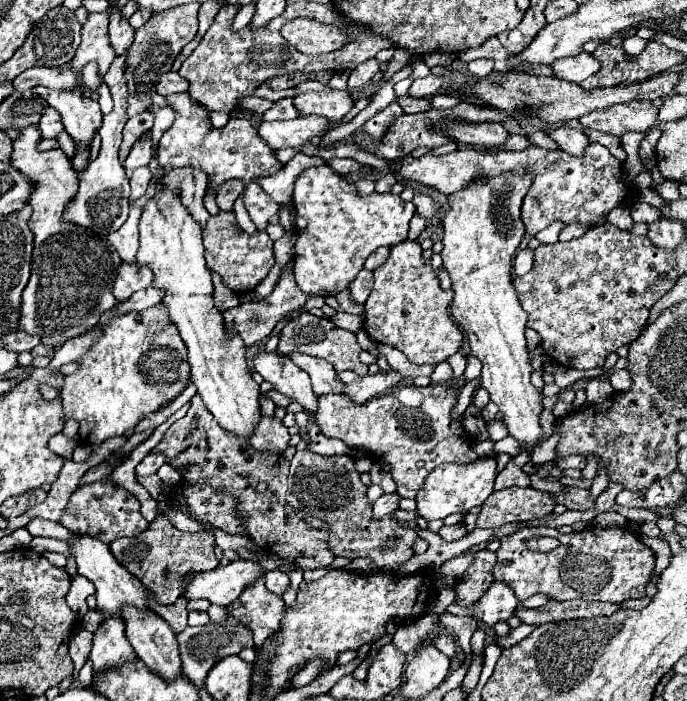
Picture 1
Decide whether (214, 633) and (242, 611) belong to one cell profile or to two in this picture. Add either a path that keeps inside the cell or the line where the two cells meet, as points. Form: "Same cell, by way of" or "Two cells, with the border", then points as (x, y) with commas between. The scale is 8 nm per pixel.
Two cells, with the border (228, 612), (234, 616), (235, 621), (238, 621), (241, 627), (245, 627), (245, 629), (250, 630), (253, 634), (254, 647)

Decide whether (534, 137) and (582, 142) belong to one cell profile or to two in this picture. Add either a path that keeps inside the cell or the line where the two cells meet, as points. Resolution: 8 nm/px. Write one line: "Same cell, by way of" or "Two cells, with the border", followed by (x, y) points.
Two cells, with the border (547, 131), (548, 136), (550, 136), (550, 138), (552, 138), (552, 140), (556, 142), (557, 149)

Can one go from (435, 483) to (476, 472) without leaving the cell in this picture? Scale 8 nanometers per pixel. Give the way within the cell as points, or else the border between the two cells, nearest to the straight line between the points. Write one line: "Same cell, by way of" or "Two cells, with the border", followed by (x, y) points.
Same cell, by way of (450, 487)

